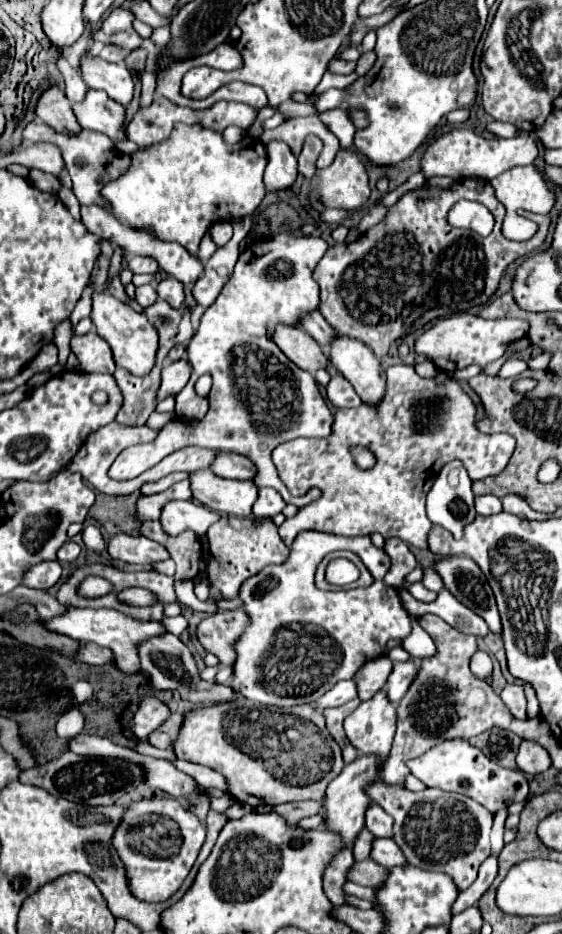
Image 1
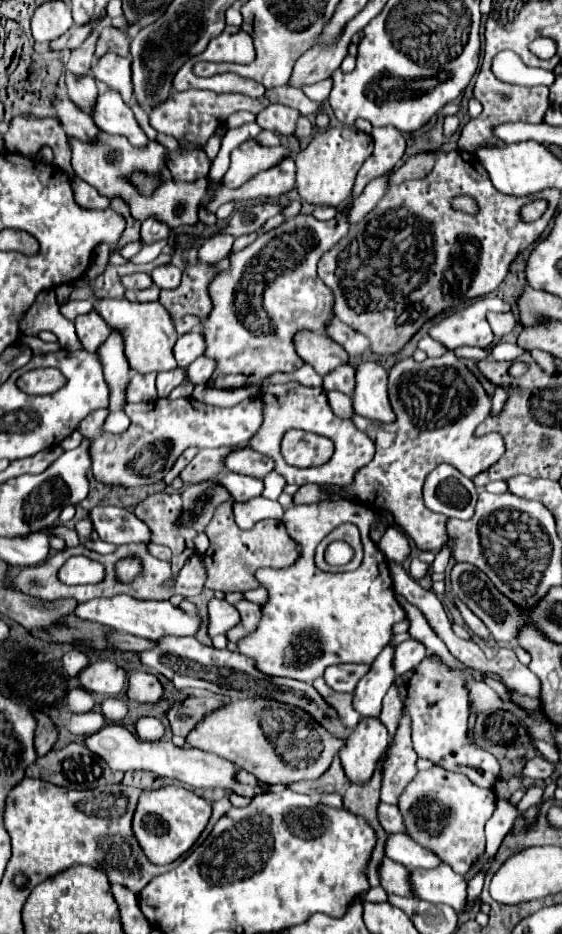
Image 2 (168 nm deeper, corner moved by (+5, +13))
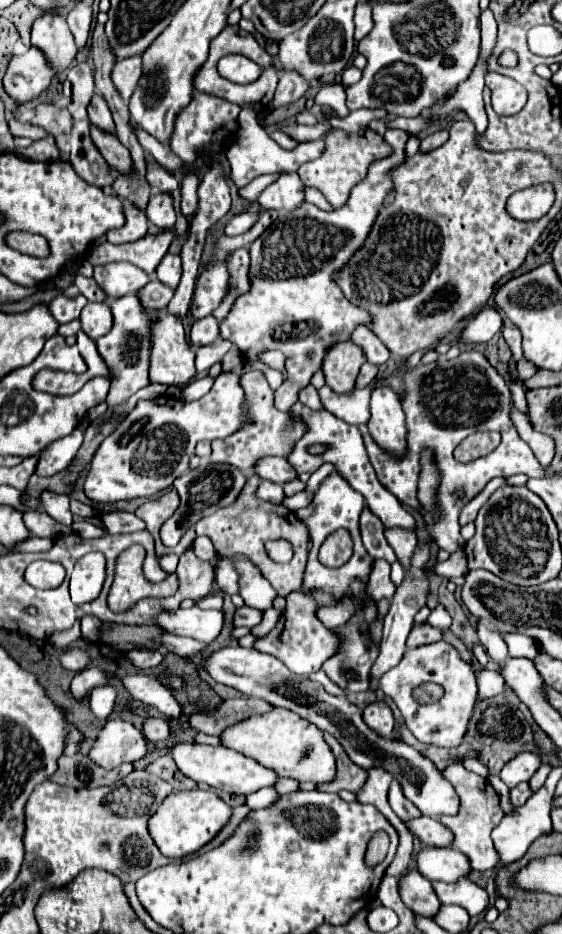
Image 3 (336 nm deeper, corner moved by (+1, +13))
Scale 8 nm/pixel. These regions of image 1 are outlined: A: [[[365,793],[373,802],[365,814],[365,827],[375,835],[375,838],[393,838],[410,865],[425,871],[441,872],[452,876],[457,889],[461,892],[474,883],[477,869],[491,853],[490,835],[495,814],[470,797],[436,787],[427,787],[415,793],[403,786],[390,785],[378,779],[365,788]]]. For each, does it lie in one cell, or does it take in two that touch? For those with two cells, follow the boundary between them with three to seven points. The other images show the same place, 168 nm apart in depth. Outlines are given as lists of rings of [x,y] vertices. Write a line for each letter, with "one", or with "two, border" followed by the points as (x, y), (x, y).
A: two, border (373, 802), (375, 801), (392, 818), (393, 837)

